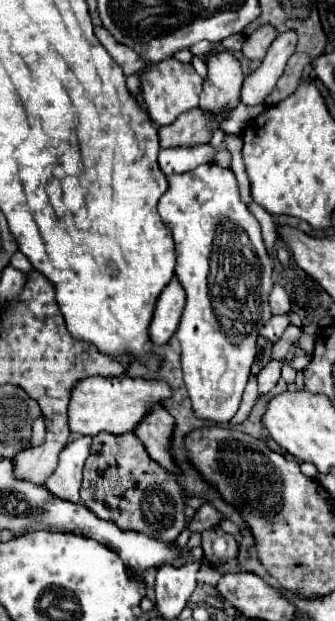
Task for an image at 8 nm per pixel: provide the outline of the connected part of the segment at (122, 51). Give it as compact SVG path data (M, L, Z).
M96 27L94 35L104 45L104 49L114 57L114 61L122 67L124 75L132 75L132 73L138 73L144 69L144 61L130 47L118 43L104 27Z

